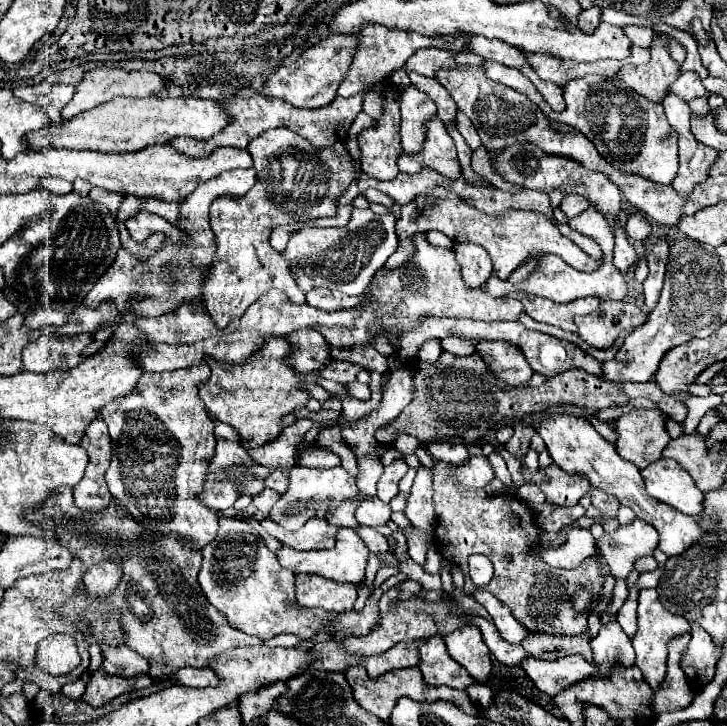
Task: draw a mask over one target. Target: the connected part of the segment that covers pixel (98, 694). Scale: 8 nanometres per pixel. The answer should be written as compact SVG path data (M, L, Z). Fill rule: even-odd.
M99 669L99 671L93 671L91 683L87 683L87 689L85 689L81 701L85 701L91 707L103 707L105 703L113 701L119 695L125 695L131 691L141 691L151 685L153 685L153 679L149 675L125 679L121 675L103 673L103 669Z

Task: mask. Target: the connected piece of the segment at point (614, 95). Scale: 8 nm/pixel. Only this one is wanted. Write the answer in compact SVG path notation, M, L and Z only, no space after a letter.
M495 61L485 63L487 77L493 81L499 81L515 91L525 93L533 103L539 105L539 109L557 123L573 125L577 127L595 147L597 151L613 165L639 173L655 183L671 183L677 173L677 137L673 129L667 123L663 103L653 103L643 97L639 97L633 89L627 89L621 85L619 77L607 77L607 75L585 75L581 79L573 79L565 87L565 99L567 99L567 111L565 113L553 113L549 105L543 101L541 93L535 89L535 85L519 73L519 69L511 69L507 65L499 65Z

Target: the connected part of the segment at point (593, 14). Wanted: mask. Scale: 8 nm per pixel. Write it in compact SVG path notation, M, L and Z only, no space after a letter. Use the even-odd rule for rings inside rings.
M592 5L588 9L581 12L578 16L577 27L583 31L583 33L593 33L597 29L597 25L601 23L601 9L595 5Z

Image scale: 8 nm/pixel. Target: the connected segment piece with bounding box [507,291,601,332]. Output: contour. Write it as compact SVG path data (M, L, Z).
M523 291L511 293L507 297L519 299L525 307L525 313L529 317L533 317L535 321L555 325L555 327L561 327L563 331L570 332L577 332L578 330L576 324L573 323L575 315L587 315L587 313L595 311L601 303L595 297L585 297L581 301L571 301L567 305L555 305L553 301L547 301L545 297L535 297L535 295L529 295L529 293L523 293Z

